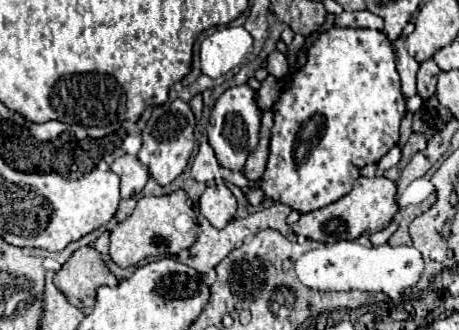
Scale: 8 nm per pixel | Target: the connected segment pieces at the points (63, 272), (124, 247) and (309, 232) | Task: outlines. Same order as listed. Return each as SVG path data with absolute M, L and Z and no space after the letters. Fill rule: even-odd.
M83 246L71 254L71 258L55 274L55 286L67 296L67 302L89 310L95 300L95 290L99 286L115 286L117 278L107 270L101 254Z
M175 190L167 196L143 196L139 198L135 212L111 230L109 256L121 268L135 266L149 256L177 256L181 250L195 244L195 226L197 216L187 204L187 194L183 190Z
M375 176L375 178L357 178L353 184L353 190L343 196L341 200L301 214L301 218L291 224L291 230L295 234L307 236L311 240L321 240L321 242L339 242L339 240L355 240L359 238L363 232L371 230L383 230L389 226L389 222L393 220L393 214L397 212L397 202L395 202L395 182L391 182L385 176Z

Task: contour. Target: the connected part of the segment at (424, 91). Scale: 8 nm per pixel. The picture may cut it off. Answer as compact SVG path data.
M425 60L419 64L419 72L417 72L417 94L427 100L435 94L435 84L437 84L437 76L439 76L439 68L435 64L435 60Z

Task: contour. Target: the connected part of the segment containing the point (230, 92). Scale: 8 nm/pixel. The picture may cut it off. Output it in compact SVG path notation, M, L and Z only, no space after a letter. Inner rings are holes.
M247 84L227 88L211 110L211 118L207 124L207 138L215 156L221 166L229 170L243 170L247 156L255 150L259 142L259 124L261 124L261 110L257 108L257 94Z

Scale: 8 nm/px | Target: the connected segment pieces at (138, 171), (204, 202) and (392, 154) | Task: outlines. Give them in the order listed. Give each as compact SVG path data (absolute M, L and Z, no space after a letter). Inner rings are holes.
M131 154L119 156L111 164L111 170L121 178L121 198L137 196L149 180L147 168L143 168L143 164L139 164L139 158Z
M225 184L209 186L199 198L199 210L211 226L225 228L237 212L237 200Z
M397 144L395 148L391 148L381 160L379 160L379 170L383 172L383 170L389 170L389 168L393 168L393 166L397 166L399 164L399 160L401 160L401 146Z

